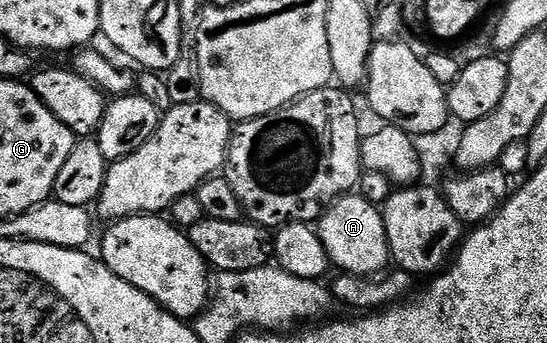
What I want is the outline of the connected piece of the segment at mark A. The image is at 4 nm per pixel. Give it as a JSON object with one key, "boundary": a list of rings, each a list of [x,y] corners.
{"boundary":[[[350,194],[329,205],[319,221],[319,235],[330,261],[336,267],[338,264],[342,273],[375,276],[384,273],[385,263],[390,263],[389,243],[381,208],[367,202],[362,196]]]}

